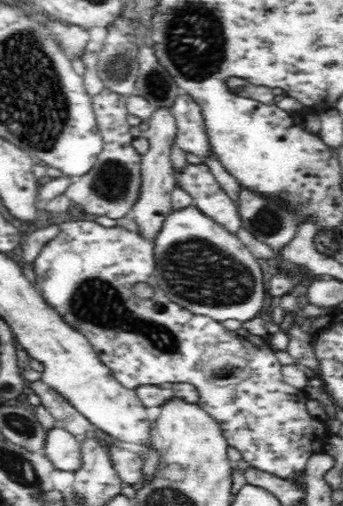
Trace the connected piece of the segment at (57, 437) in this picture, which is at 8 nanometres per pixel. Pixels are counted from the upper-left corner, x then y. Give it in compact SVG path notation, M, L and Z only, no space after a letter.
M62 428L47 430L47 438L42 451L53 466L60 471L77 472L82 467L81 442Z

